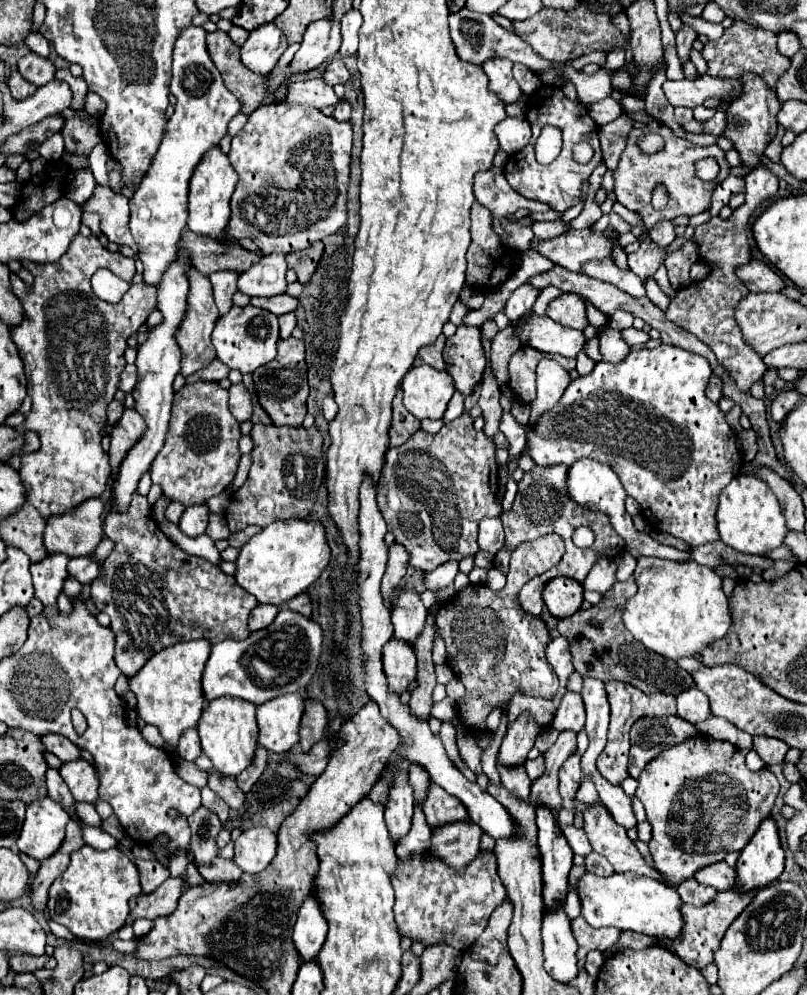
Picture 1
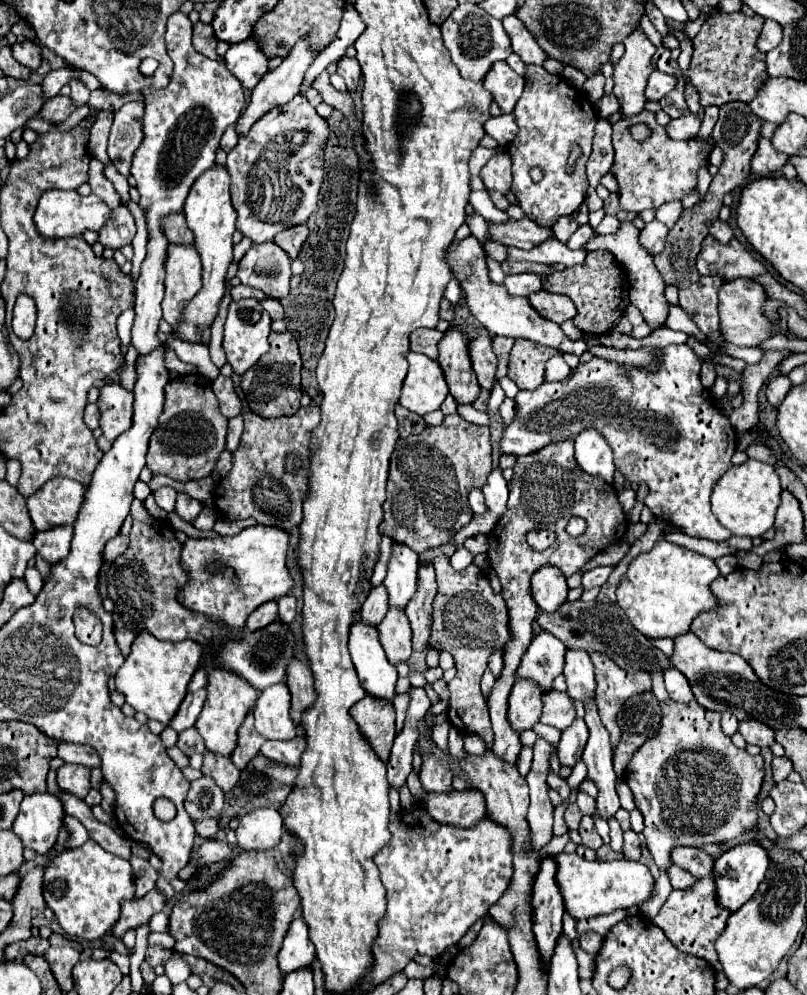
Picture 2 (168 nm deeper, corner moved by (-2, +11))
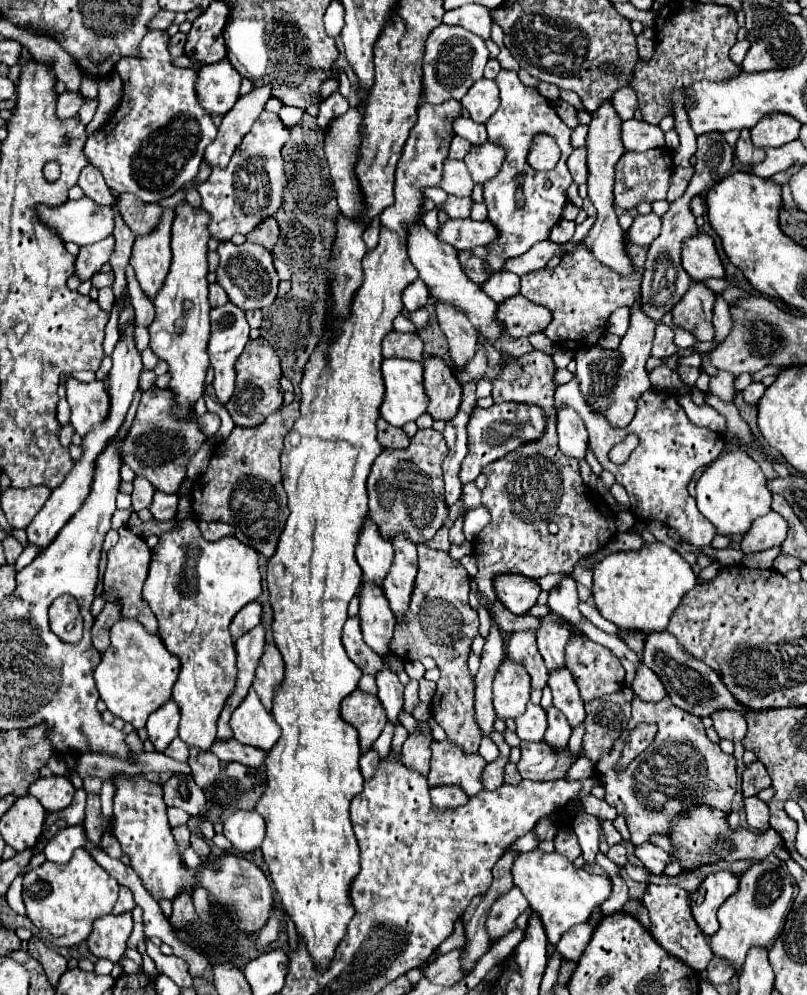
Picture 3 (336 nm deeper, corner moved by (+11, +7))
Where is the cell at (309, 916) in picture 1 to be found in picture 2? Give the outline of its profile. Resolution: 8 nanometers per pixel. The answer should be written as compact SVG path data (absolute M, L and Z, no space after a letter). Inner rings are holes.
M295 918L285 934L283 946L277 954L279 970L283 974L311 966L315 960L315 946L309 940L309 930L303 918Z

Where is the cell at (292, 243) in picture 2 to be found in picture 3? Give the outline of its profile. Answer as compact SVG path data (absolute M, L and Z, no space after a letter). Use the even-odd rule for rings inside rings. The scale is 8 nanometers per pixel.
M276 218L264 220L254 232L250 232L250 236L246 236L248 242L260 244L260 246L264 246L266 250L272 250L274 244L278 242L278 238L280 238L280 228L278 228Z

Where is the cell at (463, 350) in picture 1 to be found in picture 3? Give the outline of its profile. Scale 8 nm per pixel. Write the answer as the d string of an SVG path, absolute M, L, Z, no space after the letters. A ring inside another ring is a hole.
M430 356L424 360L424 390L430 398L430 406L428 412L432 414L434 420L452 420L458 412L460 406L460 398L462 398L462 384L456 380L454 370L438 356Z

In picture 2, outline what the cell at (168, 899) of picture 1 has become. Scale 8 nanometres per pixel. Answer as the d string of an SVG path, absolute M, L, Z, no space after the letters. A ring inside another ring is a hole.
M151 890L141 900L125 900L121 904L121 918L113 926L111 934L121 940L125 932L147 924L151 920L151 916L161 912L163 908L165 908L165 896L163 896L163 892L157 892L157 890Z

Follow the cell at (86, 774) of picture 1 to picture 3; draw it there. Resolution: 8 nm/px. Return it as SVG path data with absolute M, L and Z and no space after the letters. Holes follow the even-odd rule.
M50 776L40 778L30 786L30 794L38 798L38 802L46 808L46 812L58 812L66 808L74 798L76 788L72 786L68 776Z

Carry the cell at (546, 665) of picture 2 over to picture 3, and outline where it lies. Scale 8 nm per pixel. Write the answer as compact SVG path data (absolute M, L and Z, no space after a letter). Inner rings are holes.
M514 632L508 640L508 656L516 664L522 664L532 678L532 688L544 688L548 682L548 672L544 660L536 646L536 634Z

